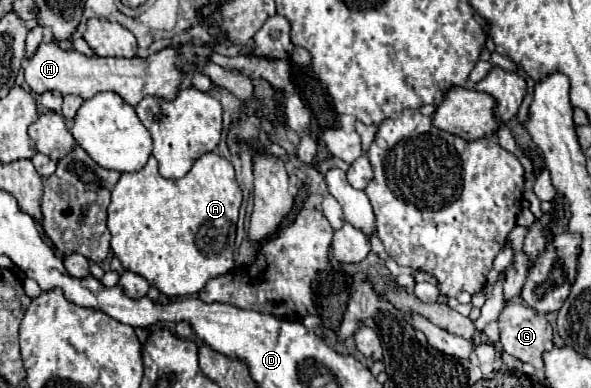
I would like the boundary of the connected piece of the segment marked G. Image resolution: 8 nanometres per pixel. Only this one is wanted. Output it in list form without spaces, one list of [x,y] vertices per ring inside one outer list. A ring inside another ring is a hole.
[[[518,301],[506,303],[498,317],[500,343],[504,351],[534,365],[536,371],[544,367],[542,353],[552,349],[552,327],[544,315]]]

